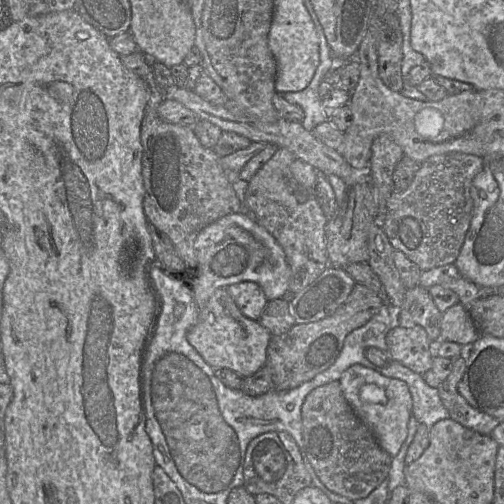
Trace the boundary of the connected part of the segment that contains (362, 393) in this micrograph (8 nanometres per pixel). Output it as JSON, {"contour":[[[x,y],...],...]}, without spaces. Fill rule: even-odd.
{"contour":[[[360,364],[345,370],[339,382],[345,400],[358,418],[372,430],[380,447],[391,457],[397,455],[407,437],[412,415],[412,397],[407,384]]]}

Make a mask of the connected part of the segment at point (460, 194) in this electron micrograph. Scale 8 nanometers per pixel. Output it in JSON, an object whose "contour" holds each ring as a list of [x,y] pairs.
{"contour":[[[461,152],[434,155],[421,163],[408,188],[391,194],[387,201],[386,213],[380,221],[394,250],[401,251],[422,271],[453,264],[460,253],[472,219],[471,184],[482,169],[483,158]]]}

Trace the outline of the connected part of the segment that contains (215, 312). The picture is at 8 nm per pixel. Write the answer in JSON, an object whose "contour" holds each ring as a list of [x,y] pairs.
{"contour":[[[226,288],[216,289],[199,311],[198,320],[186,335],[188,343],[212,368],[227,368],[248,377],[261,369],[267,360],[272,335],[258,321],[244,316]]]}

